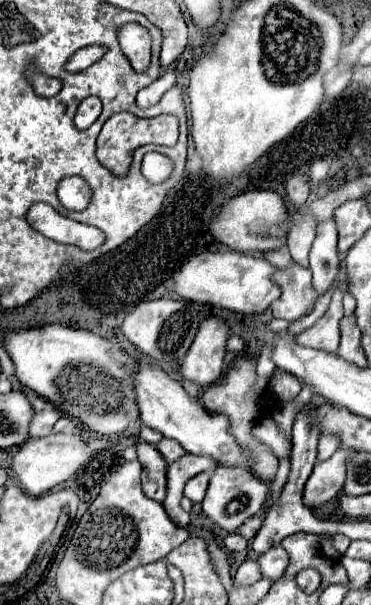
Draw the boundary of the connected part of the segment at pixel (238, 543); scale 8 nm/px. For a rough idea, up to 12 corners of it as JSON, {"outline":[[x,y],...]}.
{"outline":[[234,532],[224,538],[232,552],[246,550],[248,540]]}

